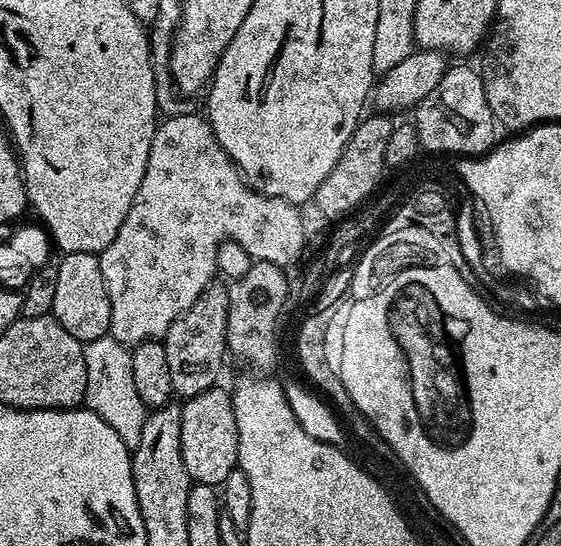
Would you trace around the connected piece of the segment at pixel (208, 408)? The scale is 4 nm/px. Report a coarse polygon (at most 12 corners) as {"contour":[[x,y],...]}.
{"contour":[[231,392],[184,399],[181,458],[221,486],[239,462]]}

